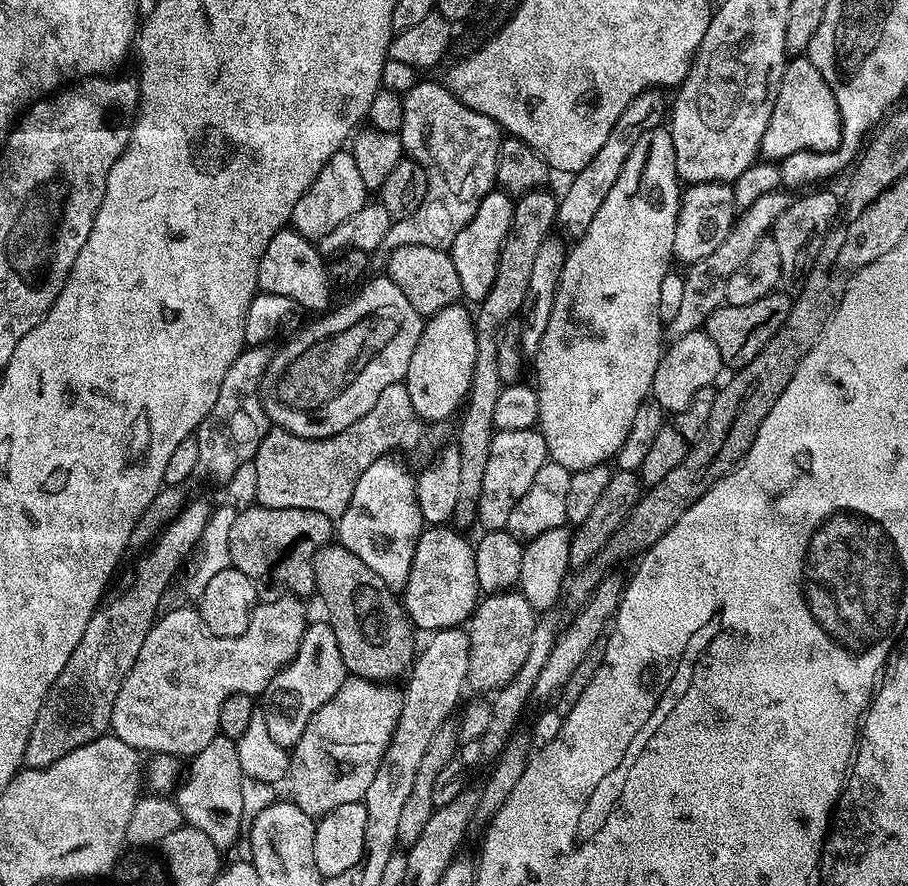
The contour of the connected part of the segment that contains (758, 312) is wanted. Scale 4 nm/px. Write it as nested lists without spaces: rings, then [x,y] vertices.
[[[777,290],[766,294],[766,298],[758,298],[758,302],[750,302],[750,306],[734,306],[724,304],[716,308],[714,314],[710,314],[706,325],[706,331],[710,342],[718,346],[718,354],[722,358],[724,368],[739,370],[754,362],[754,358],[778,334],[782,322],[786,322],[786,314],[790,314],[793,297],[788,296],[783,290]]]

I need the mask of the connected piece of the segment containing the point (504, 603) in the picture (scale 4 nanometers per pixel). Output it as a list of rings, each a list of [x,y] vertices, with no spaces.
[[[519,590],[485,595],[466,621],[470,642],[467,683],[488,692],[484,694],[495,693],[506,686],[521,669],[530,652],[531,638],[538,625],[536,618],[538,612]]]

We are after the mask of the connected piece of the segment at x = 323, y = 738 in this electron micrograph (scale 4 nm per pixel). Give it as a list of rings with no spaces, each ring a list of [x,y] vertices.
[[[361,676],[345,679],[338,694],[323,704],[314,718],[310,718],[306,730],[302,730],[302,738],[298,738],[290,752],[291,764],[286,780],[288,784],[292,783],[291,803],[297,804],[308,816],[319,818],[338,806],[346,806],[346,802],[363,801],[366,790],[370,790],[370,782],[374,782],[374,774],[378,774],[378,766],[390,746],[402,710],[401,689],[391,686],[388,682],[363,680]]]

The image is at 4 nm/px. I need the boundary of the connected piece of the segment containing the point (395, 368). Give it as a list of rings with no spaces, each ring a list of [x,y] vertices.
[[[380,274],[377,280],[371,280],[359,289],[361,292],[353,300],[346,301],[341,308],[325,311],[319,318],[313,319],[316,321],[312,325],[309,323],[301,327],[287,341],[289,344],[269,359],[264,377],[260,379],[260,401],[275,427],[311,440],[333,436],[346,430],[346,426],[354,426],[354,422],[358,422],[358,418],[362,418],[362,414],[378,402],[386,386],[403,381],[426,320],[418,314],[418,310],[414,310],[414,306],[410,306],[410,298],[406,298],[406,294],[402,294],[402,290],[398,290],[396,283],[387,275]]]

